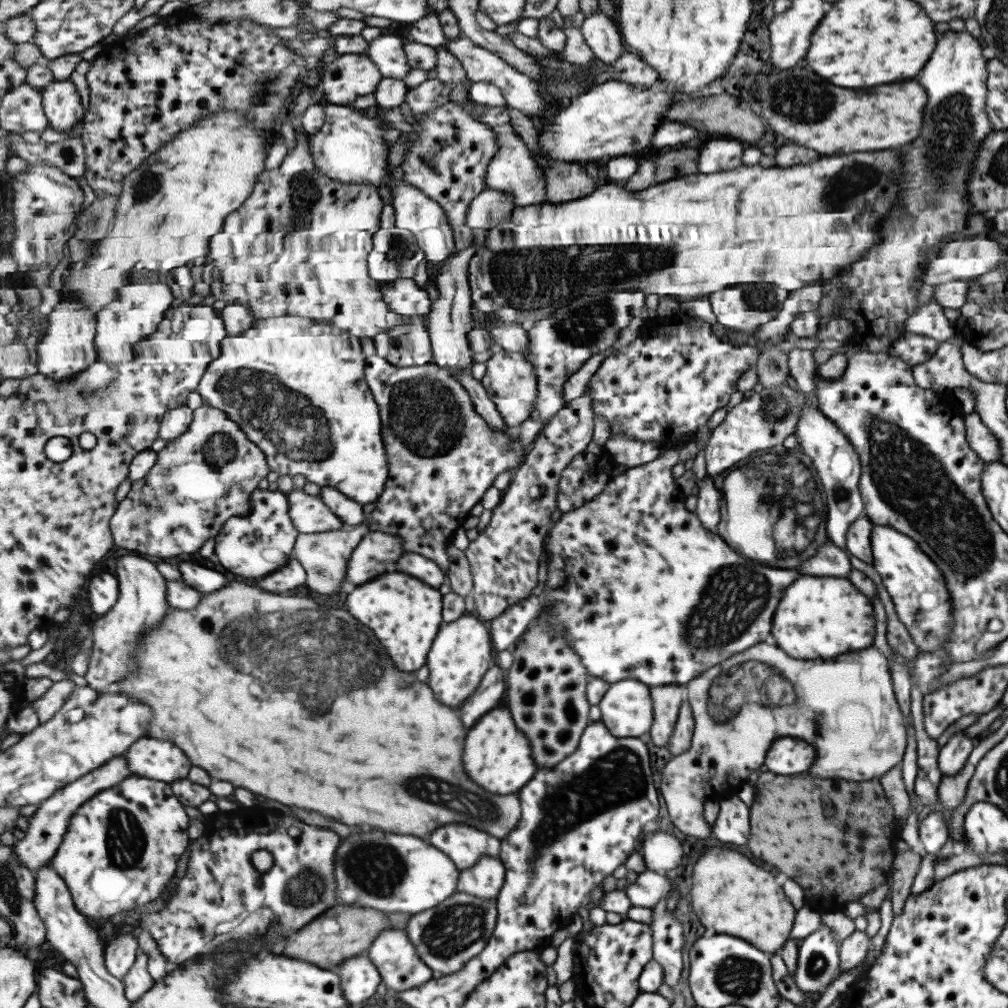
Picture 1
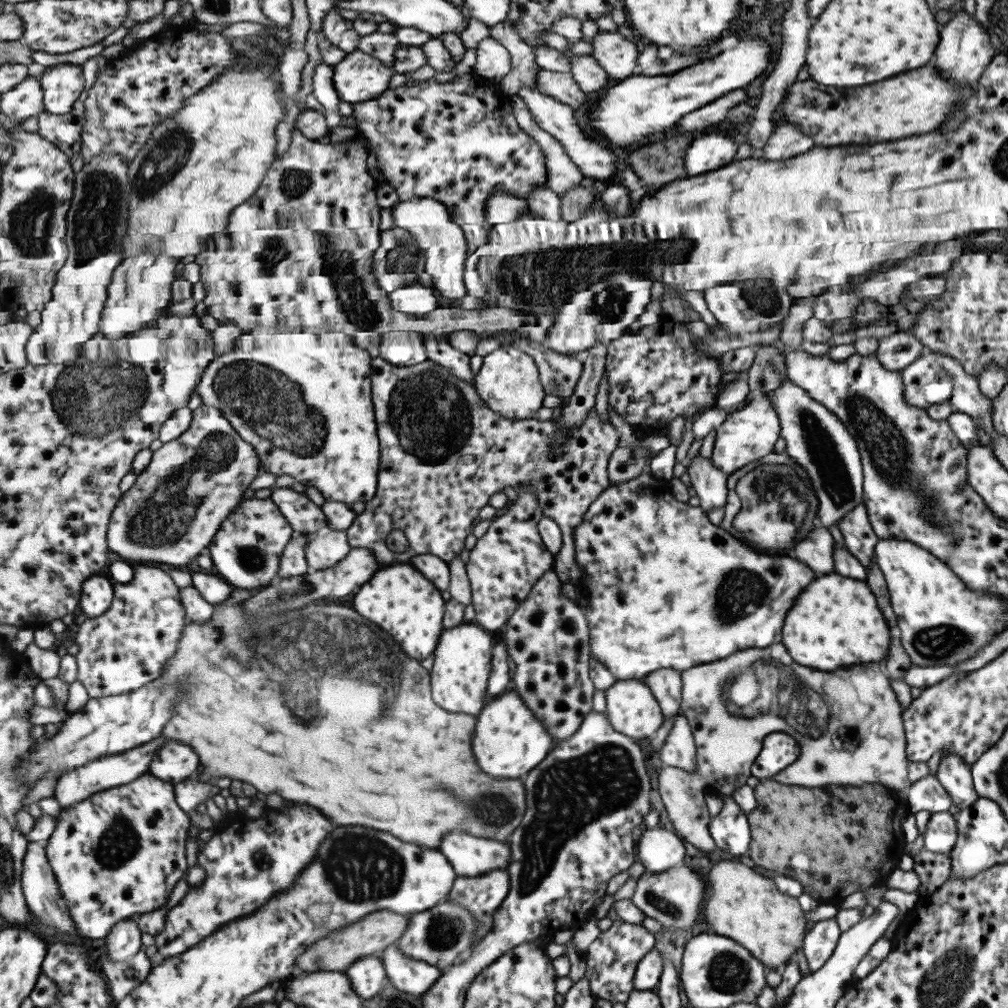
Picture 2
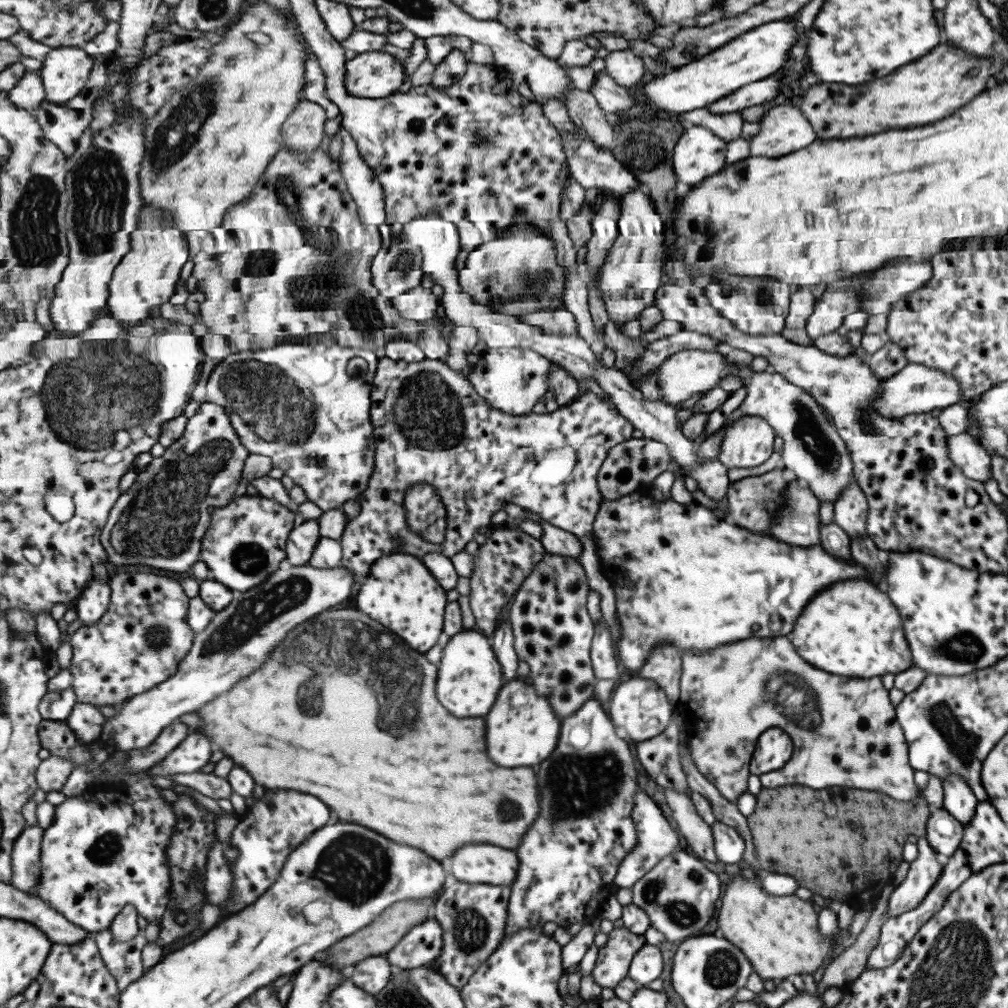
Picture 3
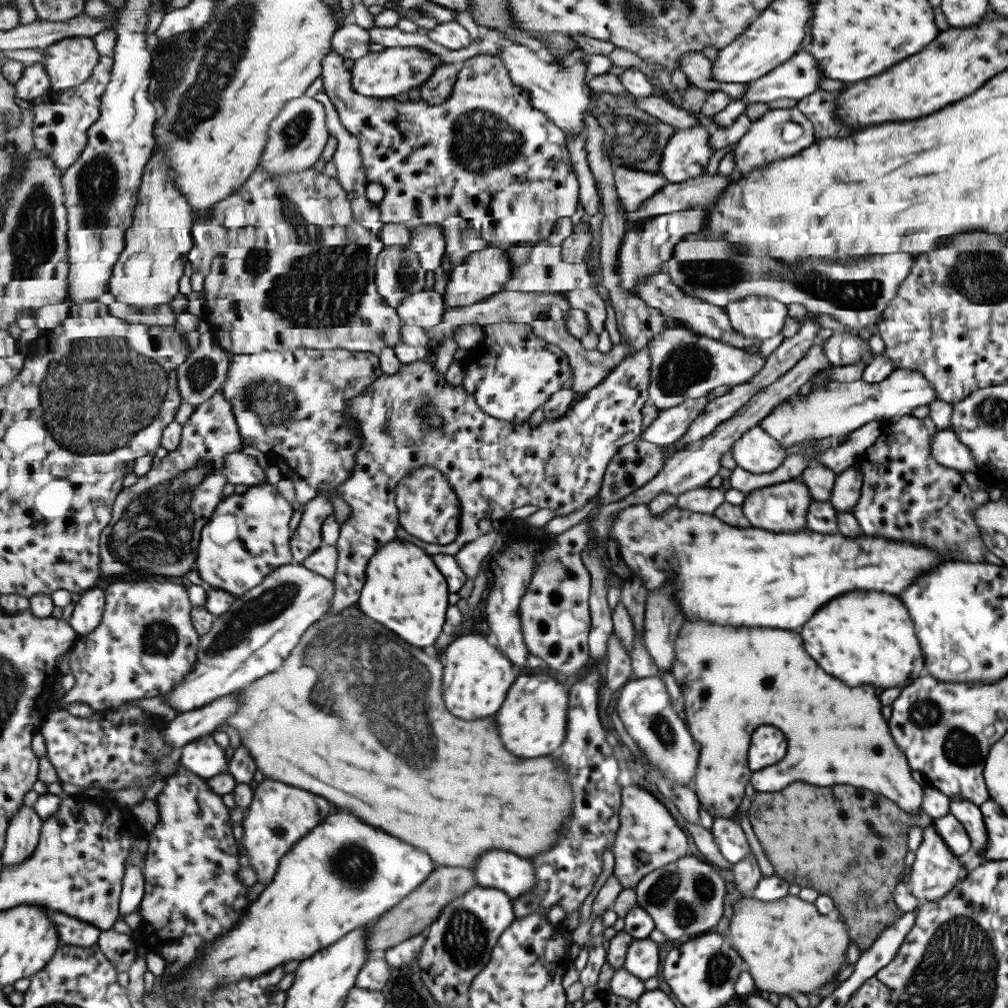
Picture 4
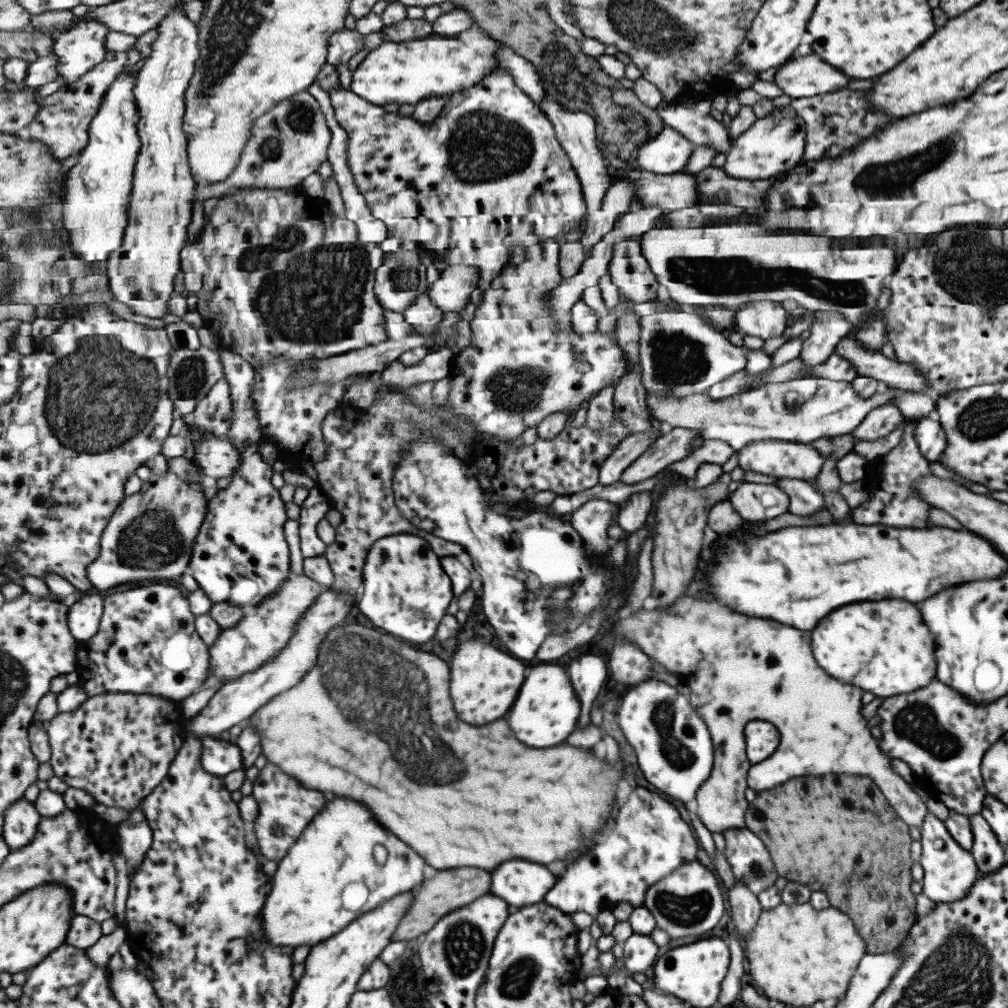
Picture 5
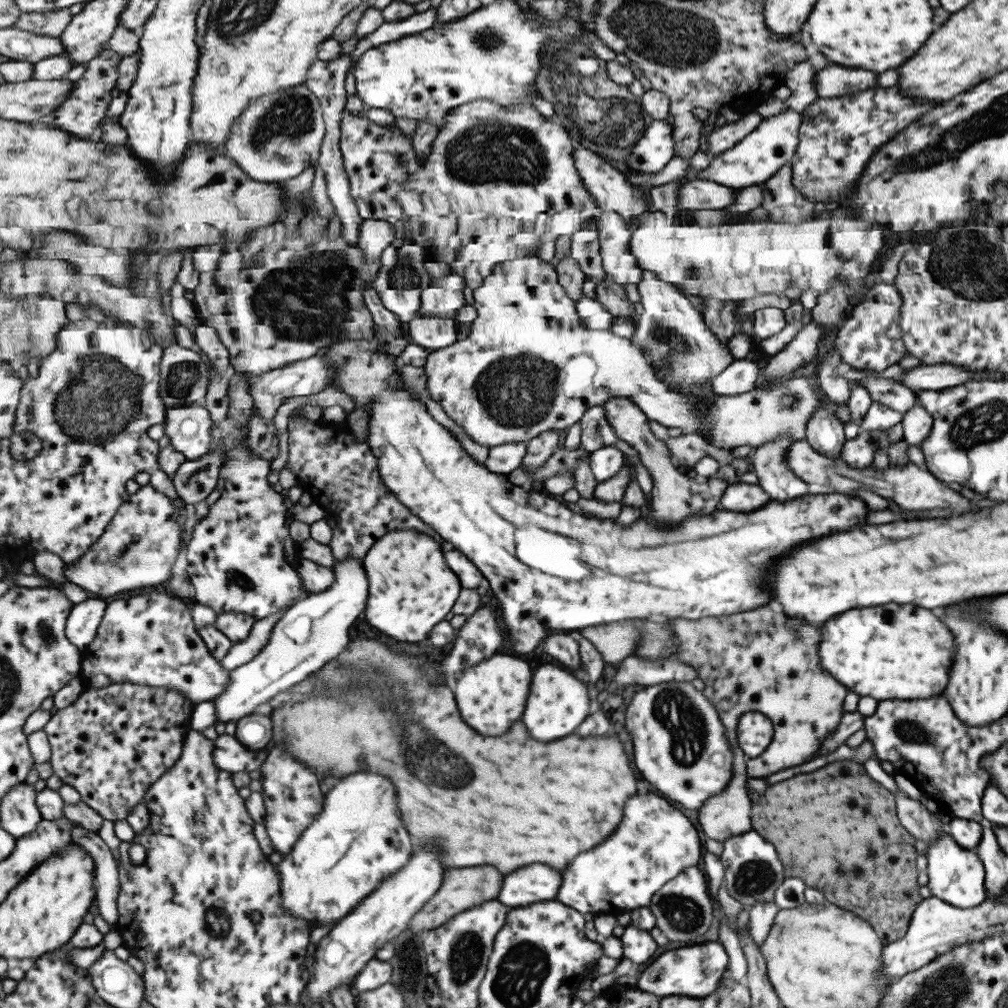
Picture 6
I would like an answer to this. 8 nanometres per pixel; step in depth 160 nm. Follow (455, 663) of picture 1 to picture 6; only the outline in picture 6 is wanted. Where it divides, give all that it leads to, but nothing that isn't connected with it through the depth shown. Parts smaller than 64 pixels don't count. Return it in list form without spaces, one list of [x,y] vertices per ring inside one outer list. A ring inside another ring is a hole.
[[[503,652],[494,654],[466,670],[456,681],[459,710],[463,710],[463,718],[467,718],[467,722],[471,722],[471,726],[475,726],[481,734],[503,736],[517,720],[521,720],[531,692],[531,680],[533,668],[527,662],[515,656],[505,656]]]

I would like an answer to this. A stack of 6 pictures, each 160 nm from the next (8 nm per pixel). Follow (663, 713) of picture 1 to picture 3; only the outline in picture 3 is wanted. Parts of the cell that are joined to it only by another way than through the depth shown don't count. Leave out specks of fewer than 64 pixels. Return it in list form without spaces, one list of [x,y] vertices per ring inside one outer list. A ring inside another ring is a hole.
[[[665,644],[663,648],[651,651],[646,665],[640,670],[643,678],[658,682],[670,696],[672,705],[678,700],[681,685],[682,657],[678,648],[673,644]]]

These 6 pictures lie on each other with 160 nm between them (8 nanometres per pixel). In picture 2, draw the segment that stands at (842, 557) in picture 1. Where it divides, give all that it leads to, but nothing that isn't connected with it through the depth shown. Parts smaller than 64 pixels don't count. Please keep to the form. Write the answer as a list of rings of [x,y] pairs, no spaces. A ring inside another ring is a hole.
[[[813,518],[813,528],[805,538],[797,540],[791,548],[791,556],[809,566],[815,574],[831,574],[833,571],[832,548],[835,542],[829,530]]]

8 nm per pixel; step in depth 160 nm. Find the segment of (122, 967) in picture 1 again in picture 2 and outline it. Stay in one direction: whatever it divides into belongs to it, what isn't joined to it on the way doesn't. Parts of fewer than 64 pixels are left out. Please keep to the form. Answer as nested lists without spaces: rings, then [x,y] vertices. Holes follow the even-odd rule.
[[[123,919],[114,926],[106,940],[108,955],[113,962],[133,958],[141,949],[141,927],[138,921]]]

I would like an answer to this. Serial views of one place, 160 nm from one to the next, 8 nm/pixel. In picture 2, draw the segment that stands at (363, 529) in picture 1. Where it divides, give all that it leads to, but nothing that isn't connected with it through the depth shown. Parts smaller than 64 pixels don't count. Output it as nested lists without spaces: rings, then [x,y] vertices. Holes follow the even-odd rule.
[[[333,531],[323,538],[313,538],[306,553],[307,562],[315,572],[335,568],[351,551],[349,531]]]

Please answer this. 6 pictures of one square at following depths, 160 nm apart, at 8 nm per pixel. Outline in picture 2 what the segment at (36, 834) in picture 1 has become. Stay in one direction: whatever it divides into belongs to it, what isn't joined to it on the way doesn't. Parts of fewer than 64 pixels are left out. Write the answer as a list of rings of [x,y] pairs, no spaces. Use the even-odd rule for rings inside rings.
[[[157,738],[155,742],[149,742],[147,746],[139,746],[135,750],[128,750],[117,753],[114,755],[104,756],[97,760],[92,760],[86,765],[80,766],[65,771],[62,777],[57,783],[57,789],[55,789],[55,799],[63,809],[76,805],[78,802],[87,800],[90,796],[103,792],[105,790],[111,790],[117,786],[127,785],[139,777],[143,777],[149,772],[149,764],[153,762],[153,758],[157,756],[157,750],[167,742],[167,738]]]

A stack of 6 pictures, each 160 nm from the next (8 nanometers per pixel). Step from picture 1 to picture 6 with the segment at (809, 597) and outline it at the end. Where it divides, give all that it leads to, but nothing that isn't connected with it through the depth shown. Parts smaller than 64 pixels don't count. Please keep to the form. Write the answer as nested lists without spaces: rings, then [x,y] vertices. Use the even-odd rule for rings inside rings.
[[[883,604],[863,610],[847,610],[823,626],[821,644],[816,646],[820,665],[839,684],[858,696],[871,696],[876,701],[917,700],[937,696],[945,690],[952,667],[953,634],[943,626],[931,610],[913,604]]]

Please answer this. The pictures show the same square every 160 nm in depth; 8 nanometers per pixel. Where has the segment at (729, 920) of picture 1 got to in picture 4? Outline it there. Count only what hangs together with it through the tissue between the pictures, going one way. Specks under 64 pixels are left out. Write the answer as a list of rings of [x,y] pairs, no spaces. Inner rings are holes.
[[[789,894],[773,902],[761,902],[752,896],[742,897],[733,907],[727,934],[731,938],[731,946],[738,951],[745,969],[751,975],[756,992],[764,995],[775,993],[778,996],[792,996],[797,993],[807,996],[815,993],[823,984],[833,983],[839,966],[845,960],[847,944],[850,941],[846,926],[834,914],[819,914],[813,903]]]

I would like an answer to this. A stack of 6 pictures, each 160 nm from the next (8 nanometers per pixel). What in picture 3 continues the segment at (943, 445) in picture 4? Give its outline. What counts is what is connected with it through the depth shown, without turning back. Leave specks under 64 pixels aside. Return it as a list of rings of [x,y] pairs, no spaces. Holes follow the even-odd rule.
[[[967,432],[946,435],[948,459],[968,479],[983,484],[991,478],[990,456],[986,450]]]

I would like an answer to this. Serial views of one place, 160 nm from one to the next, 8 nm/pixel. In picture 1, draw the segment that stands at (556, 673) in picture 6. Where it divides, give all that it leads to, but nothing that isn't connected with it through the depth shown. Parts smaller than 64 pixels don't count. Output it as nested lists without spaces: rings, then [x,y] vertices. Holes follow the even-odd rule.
[[[500,705],[482,716],[467,738],[467,772],[493,794],[519,793],[534,780],[539,766],[531,739],[518,727],[508,705]]]

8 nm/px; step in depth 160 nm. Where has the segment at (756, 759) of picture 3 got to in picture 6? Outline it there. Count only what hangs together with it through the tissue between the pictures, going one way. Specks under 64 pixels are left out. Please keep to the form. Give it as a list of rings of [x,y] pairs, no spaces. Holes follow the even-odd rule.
[[[747,711],[739,715],[738,747],[746,758],[755,758],[766,749],[773,734],[772,722],[760,712]]]

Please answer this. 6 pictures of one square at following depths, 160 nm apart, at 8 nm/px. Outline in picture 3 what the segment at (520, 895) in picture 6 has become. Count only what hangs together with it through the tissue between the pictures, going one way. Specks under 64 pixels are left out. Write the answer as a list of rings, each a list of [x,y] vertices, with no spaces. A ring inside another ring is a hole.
[[[489,844],[465,846],[453,858],[452,874],[461,881],[512,886],[518,878],[517,852]]]

